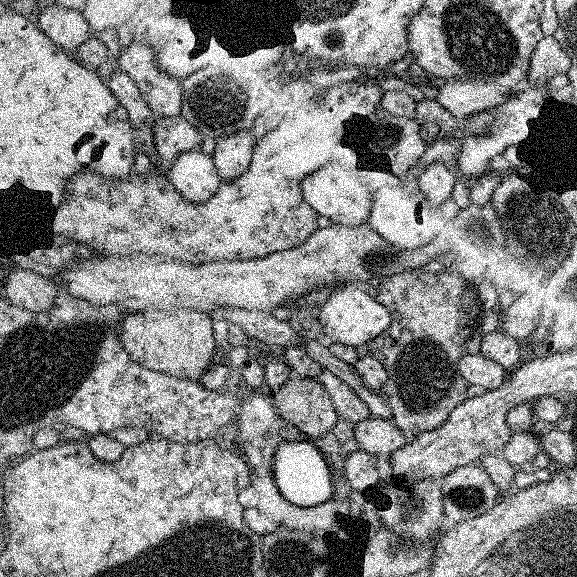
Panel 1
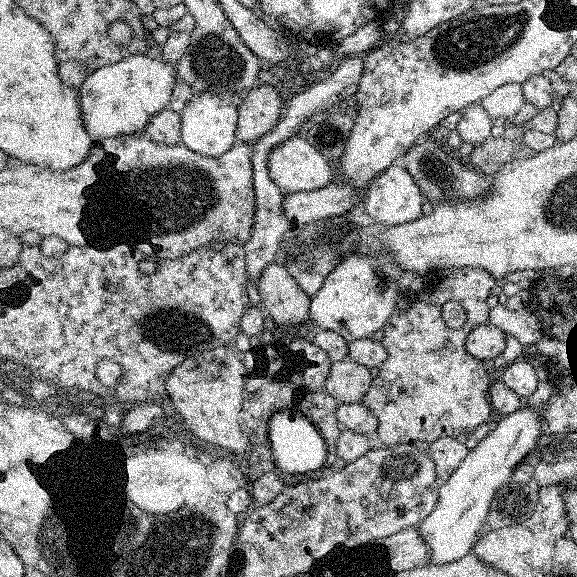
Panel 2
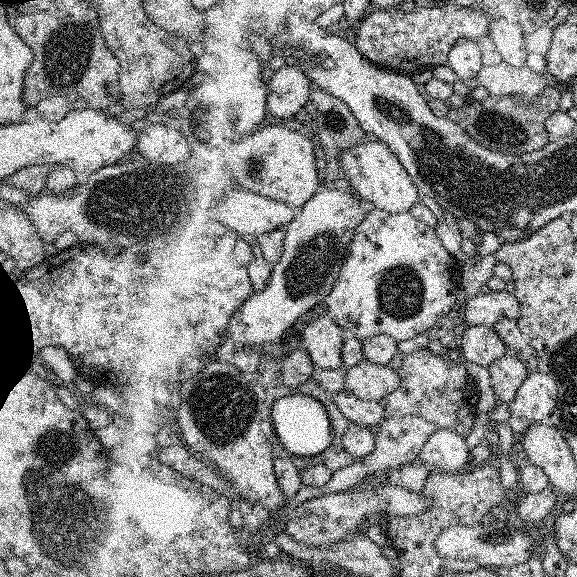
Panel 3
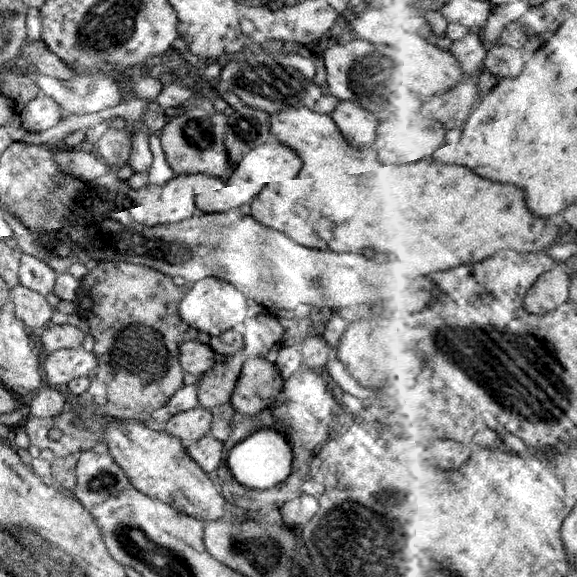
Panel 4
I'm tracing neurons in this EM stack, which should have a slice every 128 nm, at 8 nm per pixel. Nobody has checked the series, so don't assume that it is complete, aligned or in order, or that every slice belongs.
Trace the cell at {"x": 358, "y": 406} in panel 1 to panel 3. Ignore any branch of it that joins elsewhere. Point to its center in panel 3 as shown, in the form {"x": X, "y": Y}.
{"x": 372, "y": 382}

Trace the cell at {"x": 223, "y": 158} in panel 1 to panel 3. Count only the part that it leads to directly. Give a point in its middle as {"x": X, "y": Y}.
{"x": 289, "y": 91}

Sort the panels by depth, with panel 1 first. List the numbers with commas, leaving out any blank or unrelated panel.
1, 4, 2, 3

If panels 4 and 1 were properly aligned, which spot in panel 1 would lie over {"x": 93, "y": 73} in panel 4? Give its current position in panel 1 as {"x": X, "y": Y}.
{"x": 491, "y": 84}

